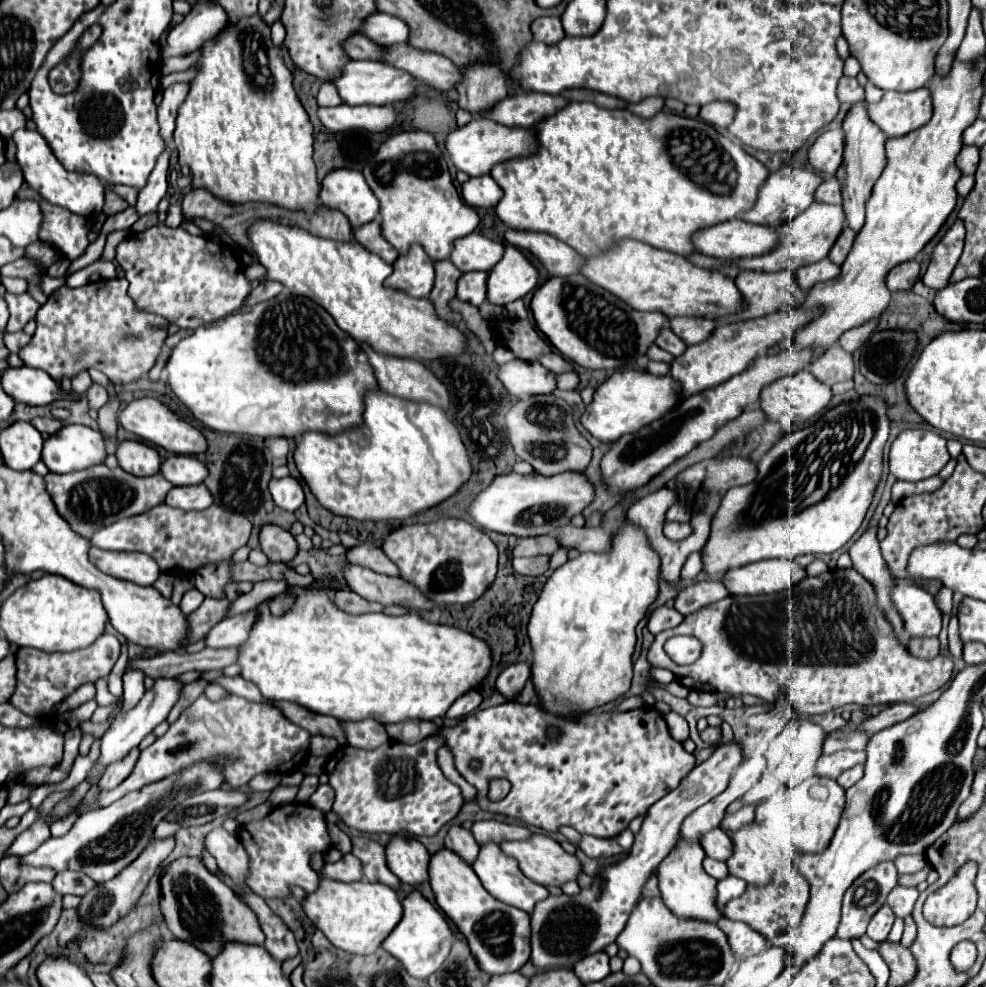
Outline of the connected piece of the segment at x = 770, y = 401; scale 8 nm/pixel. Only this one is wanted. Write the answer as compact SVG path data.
M804 369L796 375L776 379L772 385L764 387L760 393L758 405L772 421L808 421L814 415L826 411L826 407L830 405L830 399L832 399L830 387L820 383L816 377L812 377L810 371Z

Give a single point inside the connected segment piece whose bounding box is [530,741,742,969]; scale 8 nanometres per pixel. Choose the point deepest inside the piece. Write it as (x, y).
(564, 929)

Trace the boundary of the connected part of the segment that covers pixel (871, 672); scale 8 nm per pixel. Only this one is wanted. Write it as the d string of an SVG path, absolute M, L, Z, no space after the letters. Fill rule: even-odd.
M854 567L830 569L816 577L804 577L798 585L772 595L728 595L714 605L686 615L676 629L658 633L648 651L648 661L652 667L670 669L676 677L682 675L680 683L696 691L724 691L734 695L746 693L772 703L770 693L778 693L778 689L788 685L788 697L800 715L826 713L850 703L870 707L914 701L922 695L942 689L954 671L952 657L938 655L934 659L920 659L910 655L910 651L896 639L892 625L878 607L874 585L864 579ZM674 635L692 635L702 643L702 653L692 665L680 667L666 655L664 643Z

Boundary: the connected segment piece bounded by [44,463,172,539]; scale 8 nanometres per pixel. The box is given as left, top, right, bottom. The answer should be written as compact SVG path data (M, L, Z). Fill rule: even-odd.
M104 463L92 465L90 469L84 469L84 471L74 471L68 475L48 473L44 479L54 505L58 505L60 517L68 521L72 529L86 539L90 539L94 531L98 531L100 527L106 527L124 517L140 515L144 511L154 509L156 505L164 503L168 491L172 489L172 485L160 473L150 477L132 477L120 467L108 469ZM74 487L76 487L76 521L74 521L74 503L72 503Z

